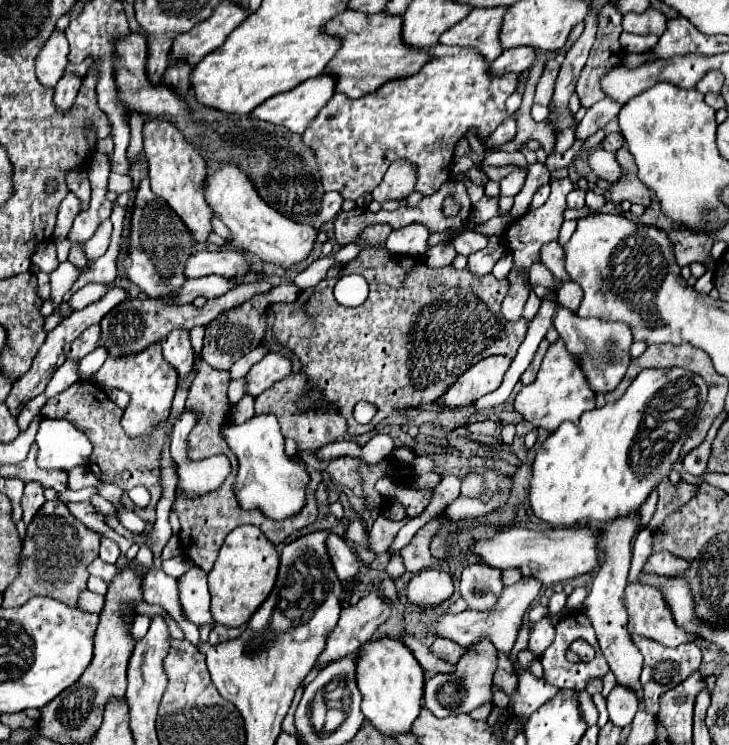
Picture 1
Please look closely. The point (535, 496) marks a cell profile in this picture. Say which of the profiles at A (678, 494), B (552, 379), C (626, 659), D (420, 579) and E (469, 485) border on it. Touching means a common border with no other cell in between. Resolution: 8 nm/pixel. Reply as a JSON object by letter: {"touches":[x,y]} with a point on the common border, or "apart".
{"A":{"touches":[660,481]},"B":{"touches":[572,420]},"C":{"touches":[619,517]},"D":"apart","E":"apart"}

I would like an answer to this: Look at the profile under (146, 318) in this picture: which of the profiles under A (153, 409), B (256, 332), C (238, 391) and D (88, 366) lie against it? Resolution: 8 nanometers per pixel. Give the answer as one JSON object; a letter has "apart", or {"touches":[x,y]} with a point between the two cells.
{"A":{"touches":[134,352]},"B":{"touches":[235,307]},"C":"apart","D":{"touches":[105,348]}}

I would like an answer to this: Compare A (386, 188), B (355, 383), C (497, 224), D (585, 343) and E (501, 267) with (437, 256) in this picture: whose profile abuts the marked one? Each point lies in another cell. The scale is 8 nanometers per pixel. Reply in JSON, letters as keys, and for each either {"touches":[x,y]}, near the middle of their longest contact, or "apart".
{"A":"apart","B":{"touches":[433,268]},"C":"apart","D":"apart","E":"apart"}

